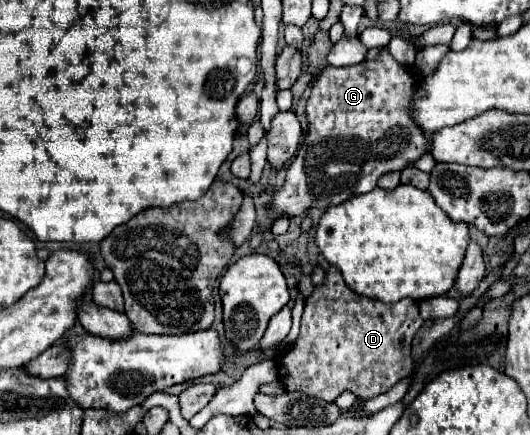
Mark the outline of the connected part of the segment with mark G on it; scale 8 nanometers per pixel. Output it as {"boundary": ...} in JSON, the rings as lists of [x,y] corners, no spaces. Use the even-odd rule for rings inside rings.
{"boundary":[[[387,48],[379,50],[375,60],[363,60],[353,66],[325,66],[311,88],[311,96],[307,100],[307,120],[309,120],[309,136],[297,150],[291,166],[287,168],[285,184],[273,194],[267,202],[267,214],[271,220],[279,216],[303,216],[309,208],[329,208],[337,206],[351,196],[371,192],[377,186],[377,180],[393,170],[407,168],[413,160],[417,160],[423,152],[427,152],[427,138],[421,128],[411,120],[413,106],[413,90],[417,80],[411,74],[411,68],[399,64]]]}

